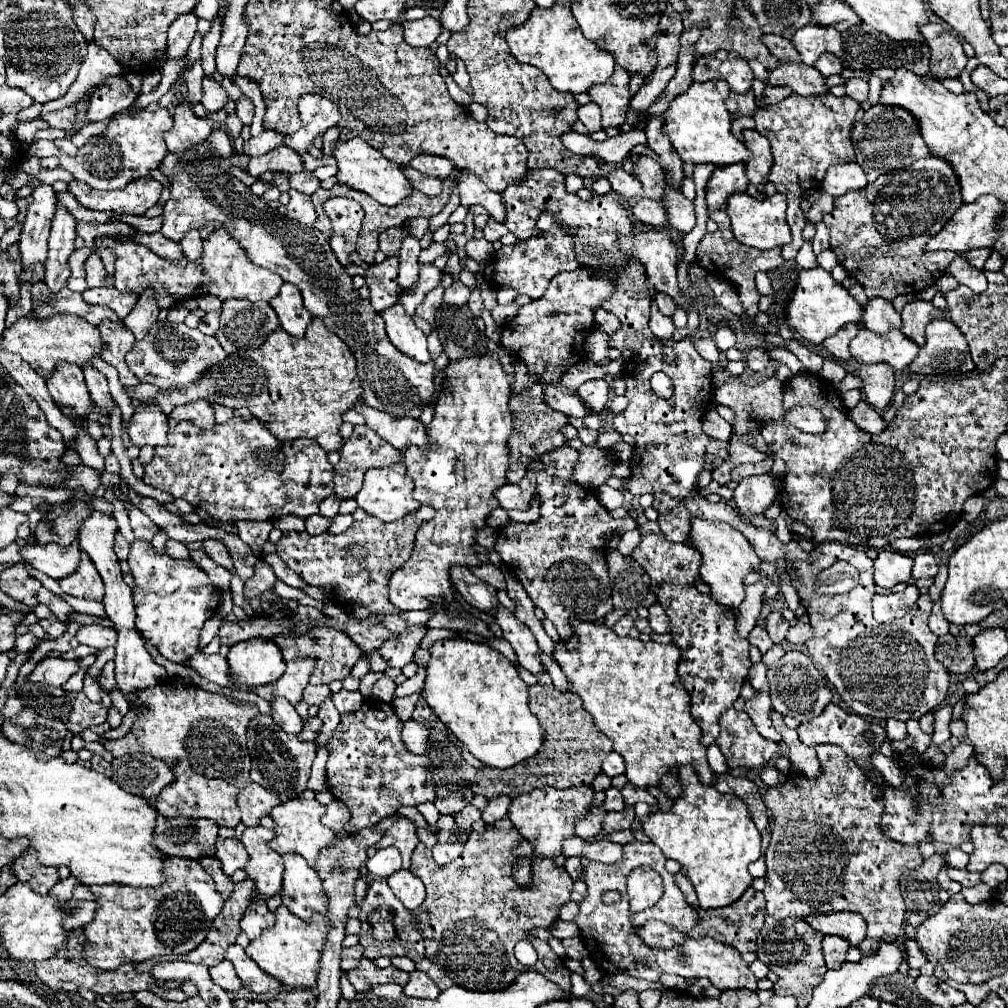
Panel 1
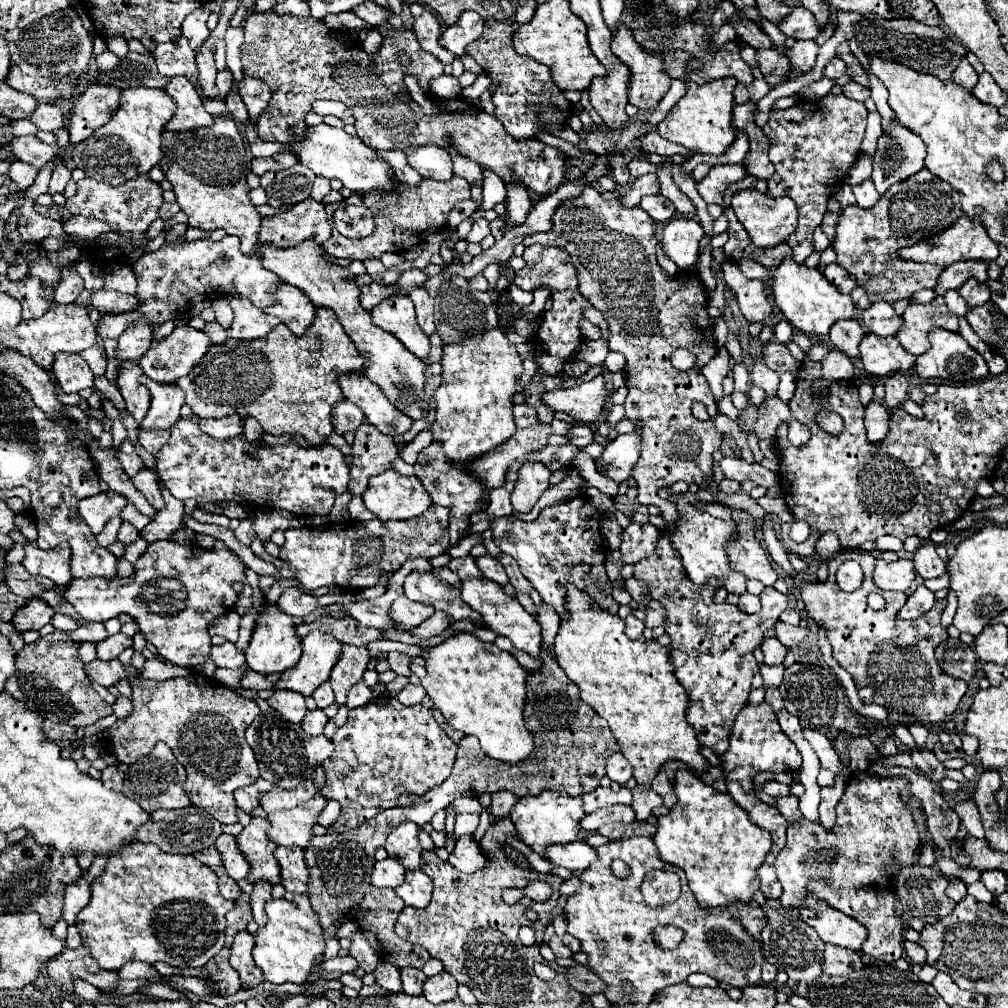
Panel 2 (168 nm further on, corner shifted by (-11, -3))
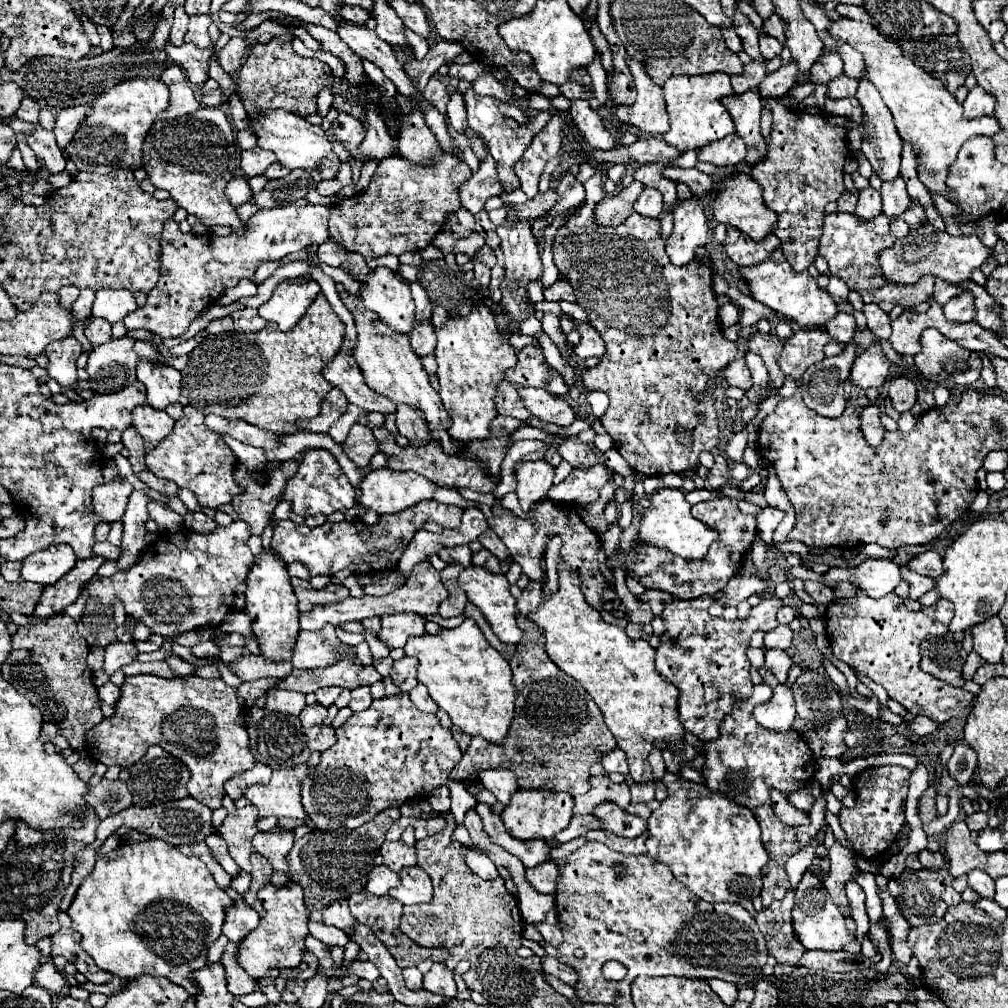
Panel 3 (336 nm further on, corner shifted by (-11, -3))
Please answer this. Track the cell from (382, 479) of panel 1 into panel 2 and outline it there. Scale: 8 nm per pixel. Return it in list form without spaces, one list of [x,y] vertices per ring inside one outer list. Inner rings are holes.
[[[397,470],[373,476],[363,502],[381,520],[411,520],[431,506],[419,478],[403,476]]]

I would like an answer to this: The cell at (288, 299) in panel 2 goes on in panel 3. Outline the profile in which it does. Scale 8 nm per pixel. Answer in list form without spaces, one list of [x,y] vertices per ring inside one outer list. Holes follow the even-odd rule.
[[[285,280],[275,288],[273,296],[259,306],[259,316],[267,322],[275,322],[281,332],[289,332],[317,298],[317,294],[319,284],[315,280]]]

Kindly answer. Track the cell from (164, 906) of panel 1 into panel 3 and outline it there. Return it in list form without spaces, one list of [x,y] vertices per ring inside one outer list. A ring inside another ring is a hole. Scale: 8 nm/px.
[[[145,840],[145,842],[131,842],[131,844],[121,842],[115,850],[103,854],[101,858],[97,858],[97,864],[95,864],[93,872],[79,886],[77,896],[73,898],[67,914],[73,920],[73,930],[81,934],[81,946],[83,946],[83,950],[95,960],[95,964],[101,970],[111,972],[113,976],[119,976],[119,978],[127,978],[127,980],[133,980],[133,978],[137,978],[141,974],[165,976],[171,982],[183,986],[187,992],[193,992],[193,984],[189,980],[189,972],[199,970],[199,968],[203,968],[207,964],[207,950],[221,936],[221,926],[223,926],[223,920],[225,920],[225,906],[231,906],[231,904],[233,904],[233,900],[217,886],[217,882],[213,880],[213,876],[209,874],[209,870],[205,868],[205,864],[199,858],[185,856],[175,846],[165,844],[163,840]]]

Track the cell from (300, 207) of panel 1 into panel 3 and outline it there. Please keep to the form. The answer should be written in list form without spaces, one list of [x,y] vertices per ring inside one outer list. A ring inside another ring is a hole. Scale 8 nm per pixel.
[[[305,198],[289,204],[289,206],[279,206],[279,208],[269,208],[269,210],[259,210],[255,212],[249,220],[247,220],[247,230],[243,236],[239,234],[229,234],[229,236],[213,236],[213,234],[183,234],[179,230],[179,226],[175,224],[175,220],[167,220],[163,226],[163,234],[161,234],[161,276],[159,276],[159,284],[149,292],[147,296],[147,304],[135,312],[131,312],[123,322],[127,330],[135,330],[135,328],[145,328],[153,334],[159,334],[161,338],[173,338],[173,336],[181,336],[187,326],[193,322],[193,318],[203,312],[207,306],[215,304],[219,300],[219,296],[227,290],[237,286],[237,282],[241,278],[255,278],[255,270],[259,264],[263,262],[271,262],[277,258],[283,258],[289,252],[299,252],[305,246],[311,244],[323,244],[325,240],[329,240],[329,232],[327,232],[327,220],[329,220],[329,208],[327,206],[315,206],[311,202],[307,202]]]

